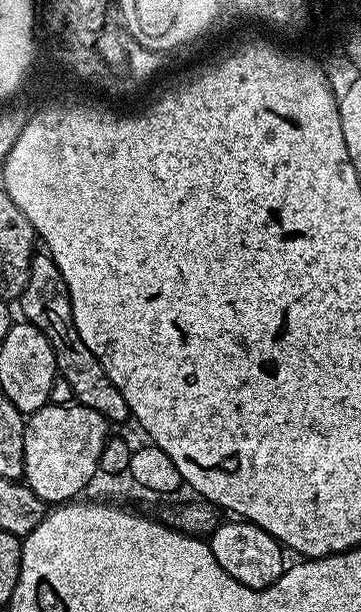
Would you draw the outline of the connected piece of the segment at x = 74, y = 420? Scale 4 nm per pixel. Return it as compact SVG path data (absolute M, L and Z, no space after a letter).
M73 403L71 405L54 405L47 404L44 405L37 413L31 414L27 418L26 424L24 426L24 476L23 480L28 484L30 488L34 491L34 495L42 498L45 503L68 503L73 499L79 498L80 493L88 484L92 481L92 476L97 476L99 467L100 467L100 456L102 455L102 447L108 441L110 436L110 423L107 421L104 416L98 411L94 411L90 407L79 403Z

